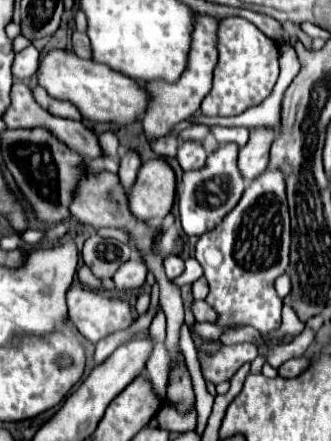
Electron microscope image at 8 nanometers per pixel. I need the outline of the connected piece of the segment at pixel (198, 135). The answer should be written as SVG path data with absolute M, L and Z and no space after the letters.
M193 125L185 131L179 133L179 137L189 137L189 139L199 139L199 141L205 141L207 137L211 135L211 129L207 125Z

